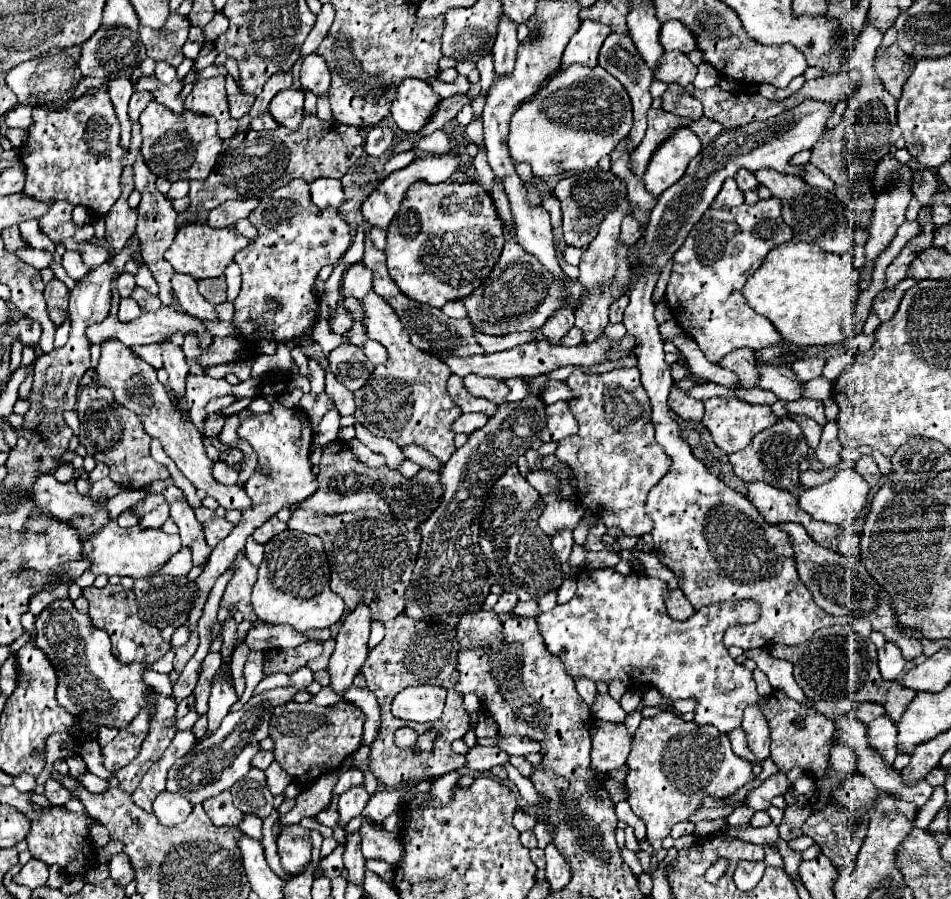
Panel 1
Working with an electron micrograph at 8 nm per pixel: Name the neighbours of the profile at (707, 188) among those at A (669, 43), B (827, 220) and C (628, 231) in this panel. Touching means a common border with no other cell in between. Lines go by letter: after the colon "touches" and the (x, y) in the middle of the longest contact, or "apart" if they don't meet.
A: apart
B: touches (777, 171)
C: touches (641, 234)

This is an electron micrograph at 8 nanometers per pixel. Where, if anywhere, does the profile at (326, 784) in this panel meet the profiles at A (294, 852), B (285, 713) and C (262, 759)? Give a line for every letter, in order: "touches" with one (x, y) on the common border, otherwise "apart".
A: touches (287, 826)
B: touches (319, 778)
C: apart

